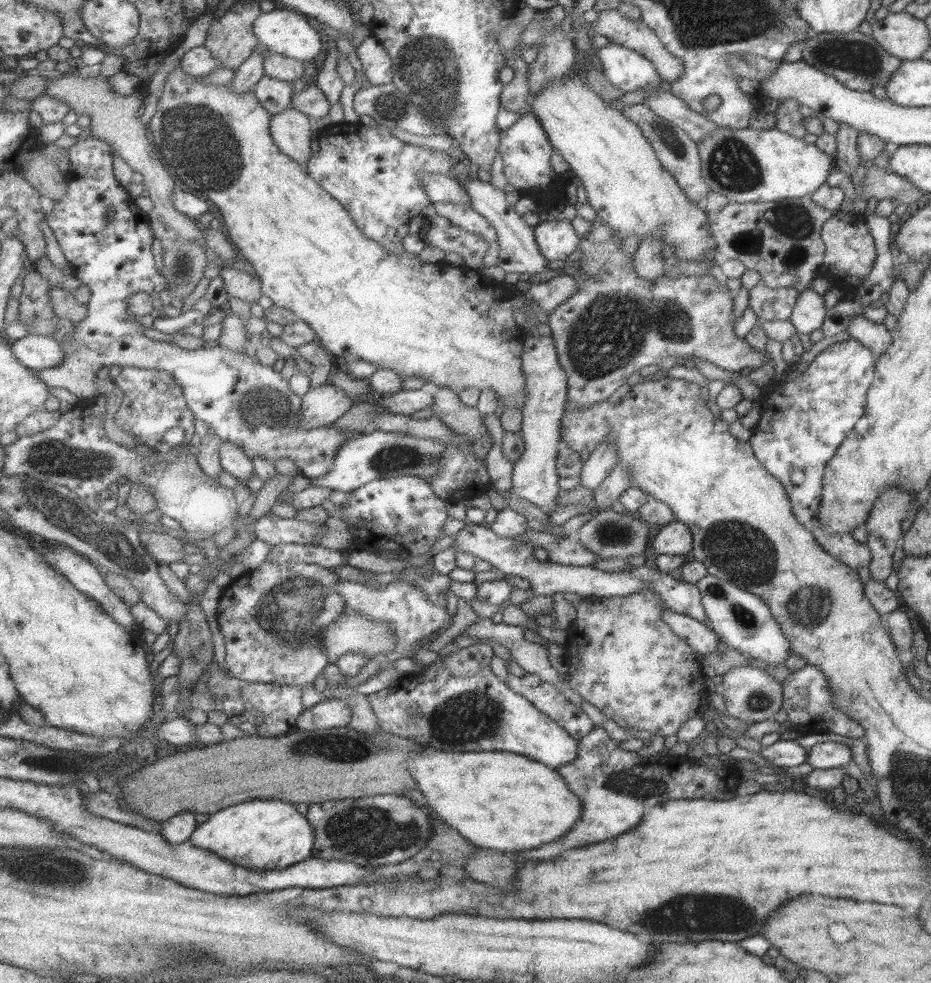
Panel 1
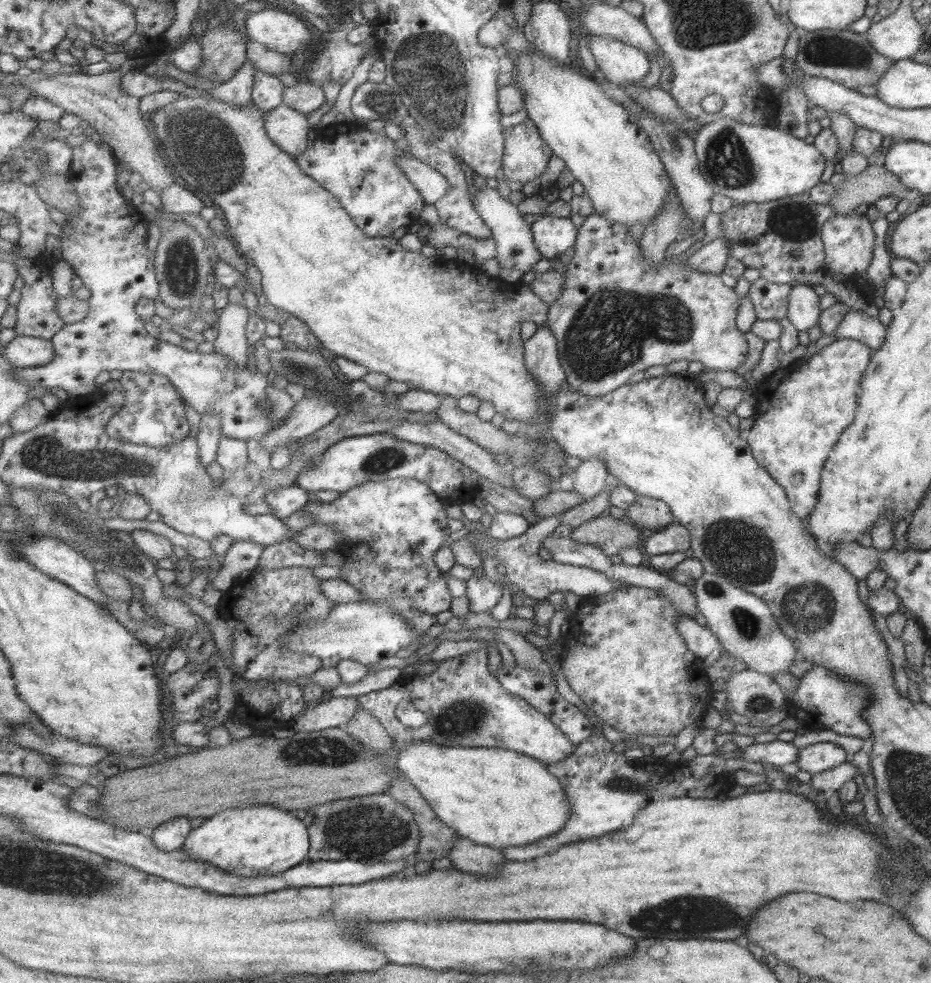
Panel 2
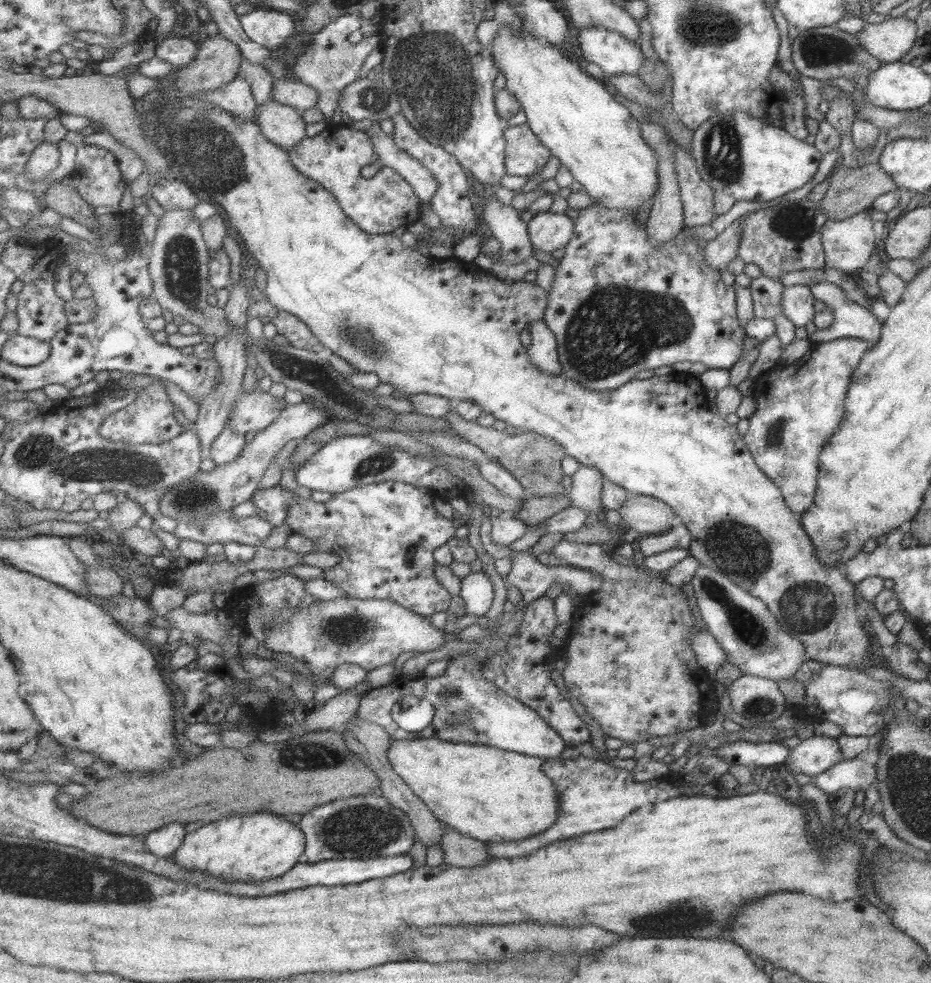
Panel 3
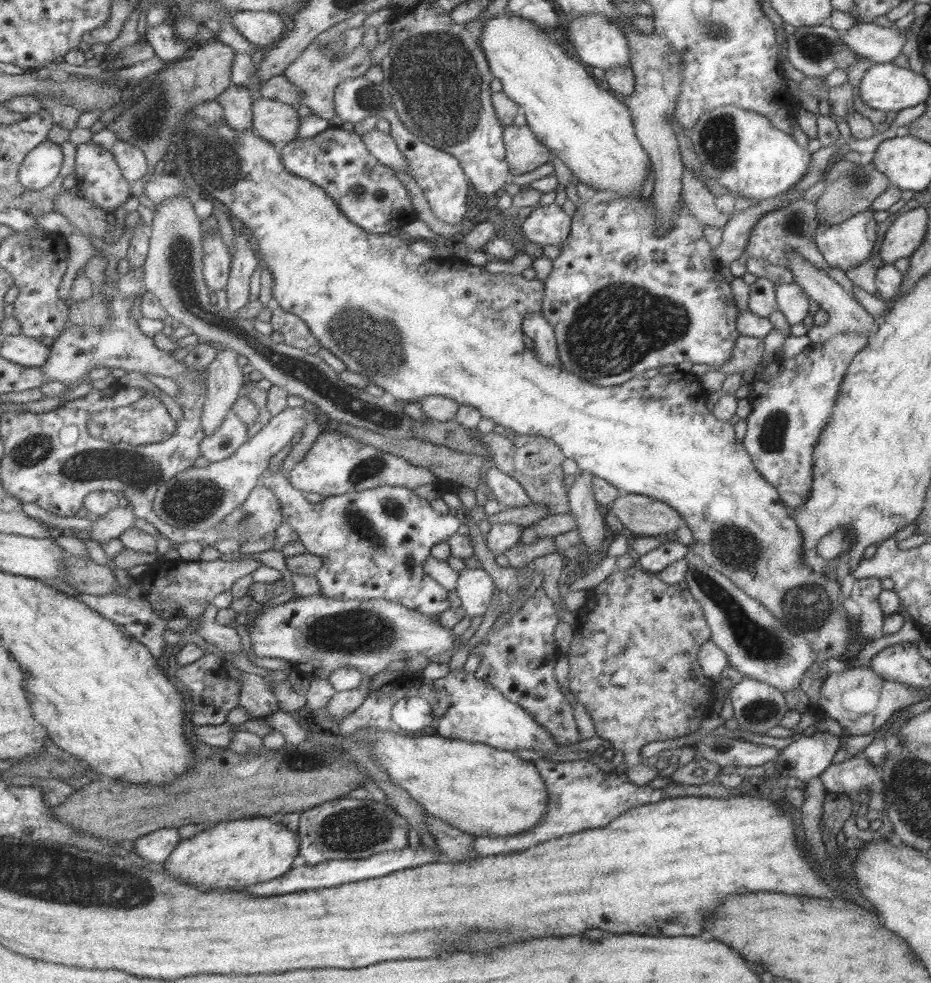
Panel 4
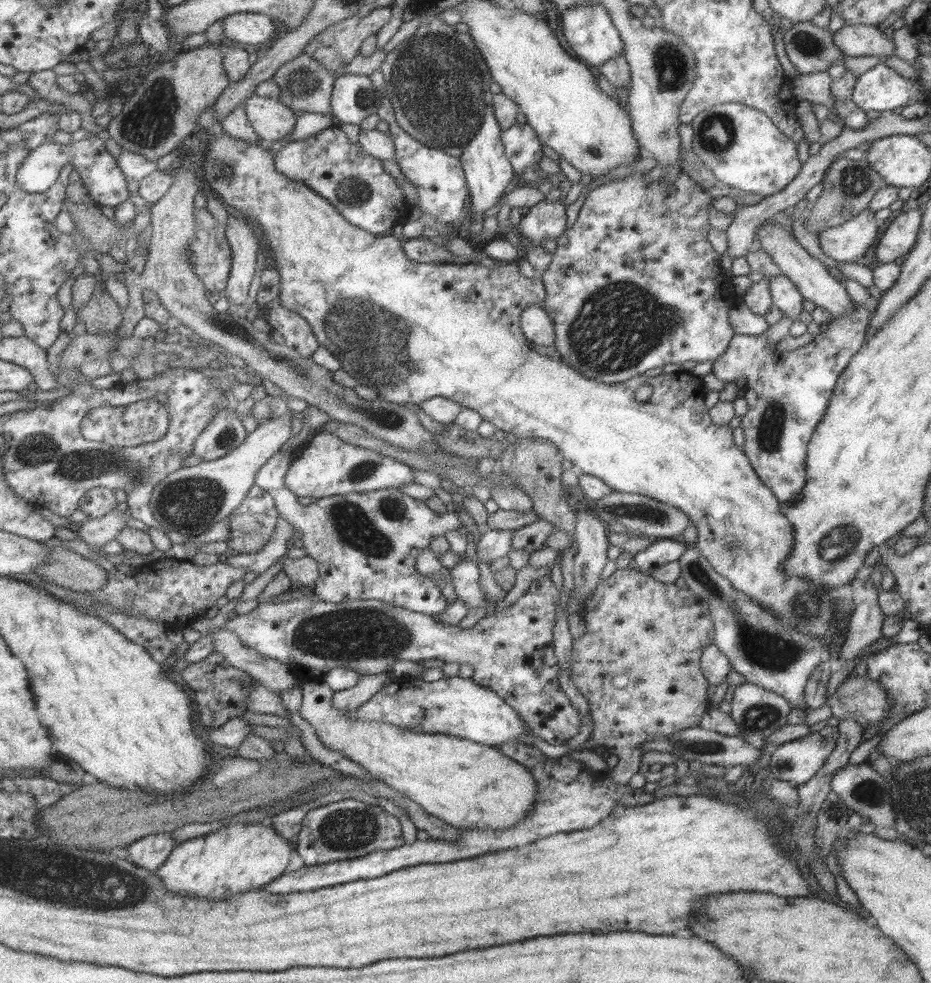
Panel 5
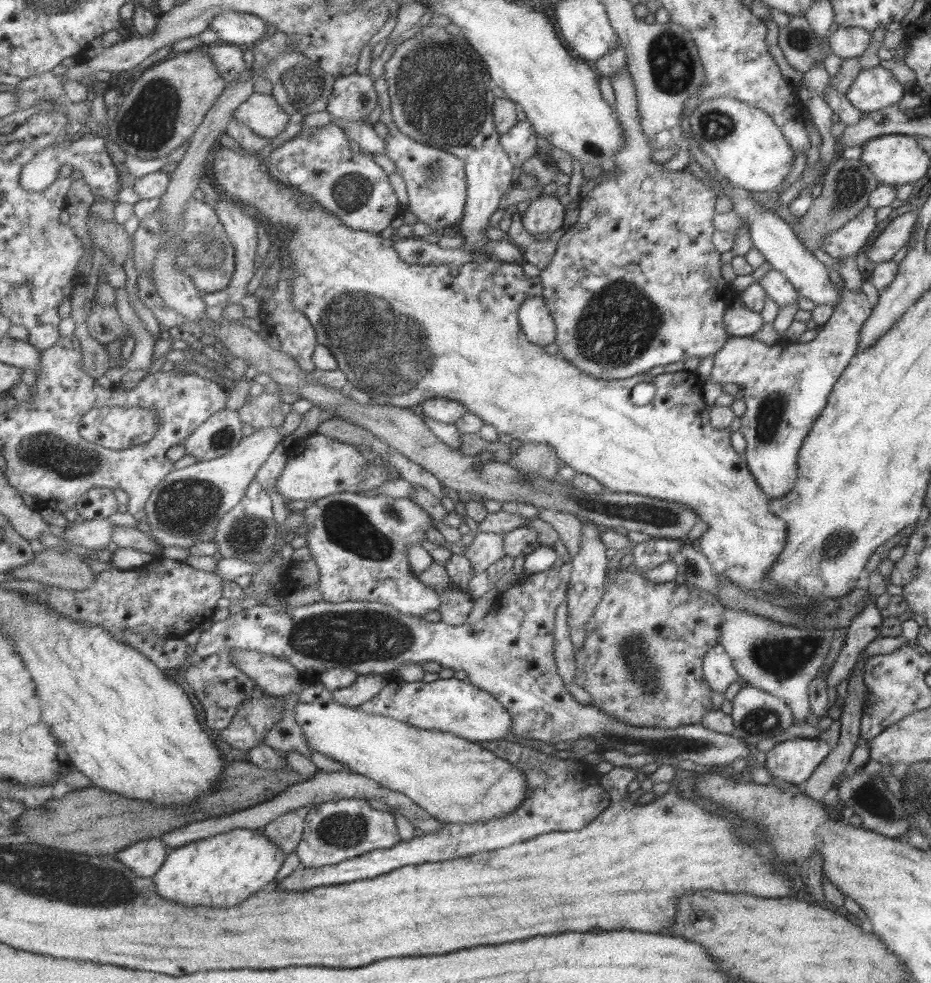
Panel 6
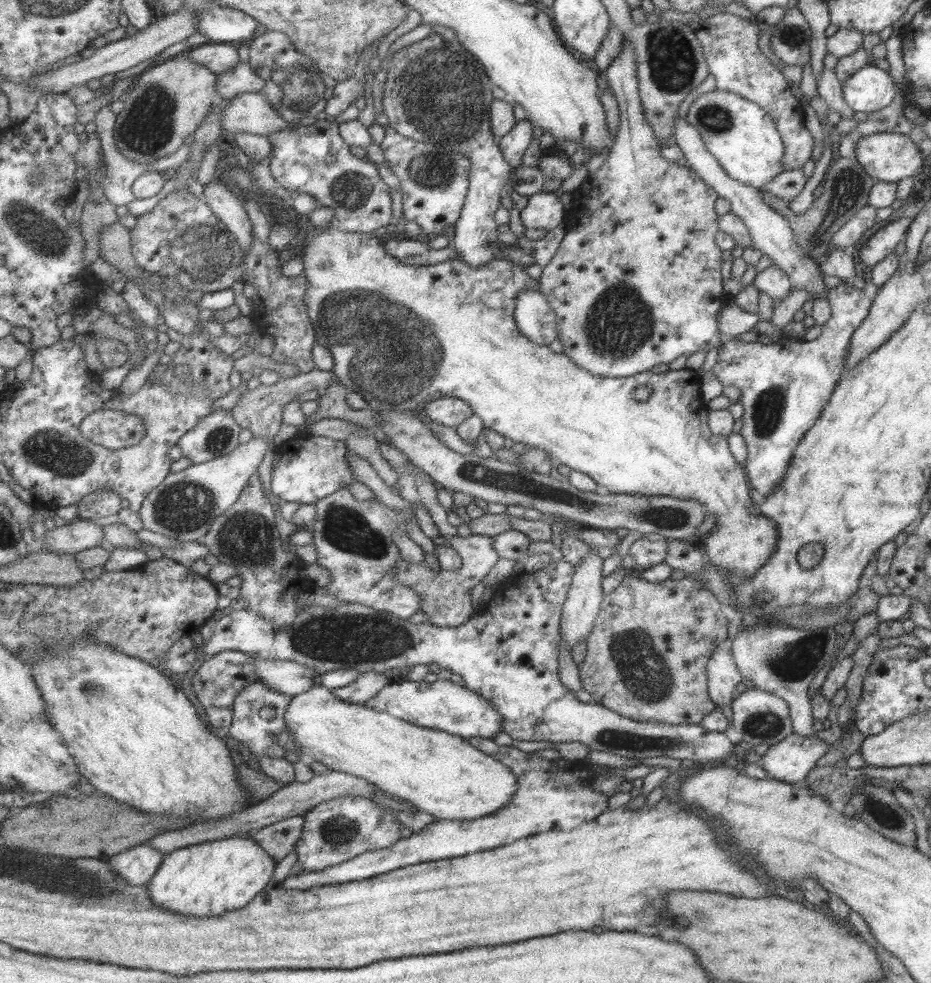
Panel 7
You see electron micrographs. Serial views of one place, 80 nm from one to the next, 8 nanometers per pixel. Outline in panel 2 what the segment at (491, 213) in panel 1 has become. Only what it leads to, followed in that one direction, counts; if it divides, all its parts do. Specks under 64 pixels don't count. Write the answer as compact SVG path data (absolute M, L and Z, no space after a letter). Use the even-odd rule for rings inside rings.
M489 186L476 190L474 204L479 215L491 227L493 232L492 238L495 238L495 241L498 243L496 261L500 265L500 268L511 268L511 270L517 268L517 270L525 270L525 272L533 271L535 264L539 260L542 260L544 256L537 249L532 225L527 224L527 220L519 212L519 208L515 204L512 204L509 198L503 198L497 192L497 189Z

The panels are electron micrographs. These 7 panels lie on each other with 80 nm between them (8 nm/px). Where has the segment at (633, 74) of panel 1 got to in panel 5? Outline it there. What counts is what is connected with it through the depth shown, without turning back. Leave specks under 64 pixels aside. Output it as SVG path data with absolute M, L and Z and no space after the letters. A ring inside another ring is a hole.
M601 3L594 5L575 5L561 10L563 34L571 50L585 63L598 67L602 62L622 54L623 43L618 29L614 27L609 13Z

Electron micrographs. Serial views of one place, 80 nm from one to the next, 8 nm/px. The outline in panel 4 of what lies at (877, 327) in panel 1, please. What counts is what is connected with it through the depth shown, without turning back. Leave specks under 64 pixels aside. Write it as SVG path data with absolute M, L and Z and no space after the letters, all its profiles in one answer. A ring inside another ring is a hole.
M789 255L787 256L787 269L791 271L793 280L801 288L802 292L808 300L813 300L815 304L820 305L828 314L828 320L821 326L813 325L807 330L806 336L811 342L824 342L829 340L831 336L837 336L841 332L857 332L857 334L865 334L870 337L875 334L876 328L879 325L879 320L873 318L864 308L857 304L857 301L847 292L836 280L829 278L825 271L815 268L811 262L803 260L801 256Z

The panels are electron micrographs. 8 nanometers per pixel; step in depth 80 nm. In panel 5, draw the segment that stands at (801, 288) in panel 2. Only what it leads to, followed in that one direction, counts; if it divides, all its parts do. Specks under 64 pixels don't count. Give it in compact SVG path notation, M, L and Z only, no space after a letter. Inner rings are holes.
M785 276L766 277L772 304L782 313L785 313L792 323L798 321L799 313L802 311L801 302L803 297L798 288Z

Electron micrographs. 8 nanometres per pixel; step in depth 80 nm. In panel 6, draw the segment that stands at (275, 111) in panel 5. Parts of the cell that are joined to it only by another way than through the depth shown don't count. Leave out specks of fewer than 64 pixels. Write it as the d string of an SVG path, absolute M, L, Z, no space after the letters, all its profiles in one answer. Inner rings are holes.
M255 91L234 112L234 120L248 124L257 134L269 140L287 128L289 115L272 94Z

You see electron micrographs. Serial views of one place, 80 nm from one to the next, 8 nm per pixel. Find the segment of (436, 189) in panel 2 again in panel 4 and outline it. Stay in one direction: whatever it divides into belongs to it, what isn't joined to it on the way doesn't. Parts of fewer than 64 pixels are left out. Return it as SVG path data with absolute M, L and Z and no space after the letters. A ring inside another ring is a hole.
M376 128L368 130L362 135L368 149L377 157L377 160L385 166L395 170L402 170L408 174L410 169L409 161L406 154L401 152L394 136L387 132L381 132Z

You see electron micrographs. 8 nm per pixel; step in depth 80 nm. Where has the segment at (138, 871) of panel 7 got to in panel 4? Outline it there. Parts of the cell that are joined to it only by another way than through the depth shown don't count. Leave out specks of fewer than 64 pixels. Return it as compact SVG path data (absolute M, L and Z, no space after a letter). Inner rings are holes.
M162 828L139 837L133 845L136 854L141 856L147 864L161 867L182 840L177 828Z

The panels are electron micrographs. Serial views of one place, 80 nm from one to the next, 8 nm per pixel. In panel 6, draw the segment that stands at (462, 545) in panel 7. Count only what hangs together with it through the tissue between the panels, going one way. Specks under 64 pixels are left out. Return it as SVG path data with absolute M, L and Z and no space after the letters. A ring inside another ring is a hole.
M478 532L472 544L466 546L464 555L474 564L472 574L483 574L491 564L499 562L506 554L505 535L493 532ZM453 582L448 587L438 591L442 600L438 608L441 620L451 626L461 626L469 620L469 614L473 610L474 599L462 586Z

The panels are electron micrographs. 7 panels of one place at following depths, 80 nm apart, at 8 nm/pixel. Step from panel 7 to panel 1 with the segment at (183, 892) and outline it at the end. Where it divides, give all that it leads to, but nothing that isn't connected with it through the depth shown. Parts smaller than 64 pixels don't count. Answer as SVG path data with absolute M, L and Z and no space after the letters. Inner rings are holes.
M257 800L213 813L197 827L190 841L197 848L208 850L227 862L256 870L275 870L313 857L316 834L311 821L297 810L295 804Z

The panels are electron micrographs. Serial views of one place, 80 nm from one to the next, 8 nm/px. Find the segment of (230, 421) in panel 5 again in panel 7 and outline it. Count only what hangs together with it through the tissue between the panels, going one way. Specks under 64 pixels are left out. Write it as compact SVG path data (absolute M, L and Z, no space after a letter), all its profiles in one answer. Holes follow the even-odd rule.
M217 409L188 430L177 445L192 464L209 462L233 452L239 446L241 428L230 410Z

